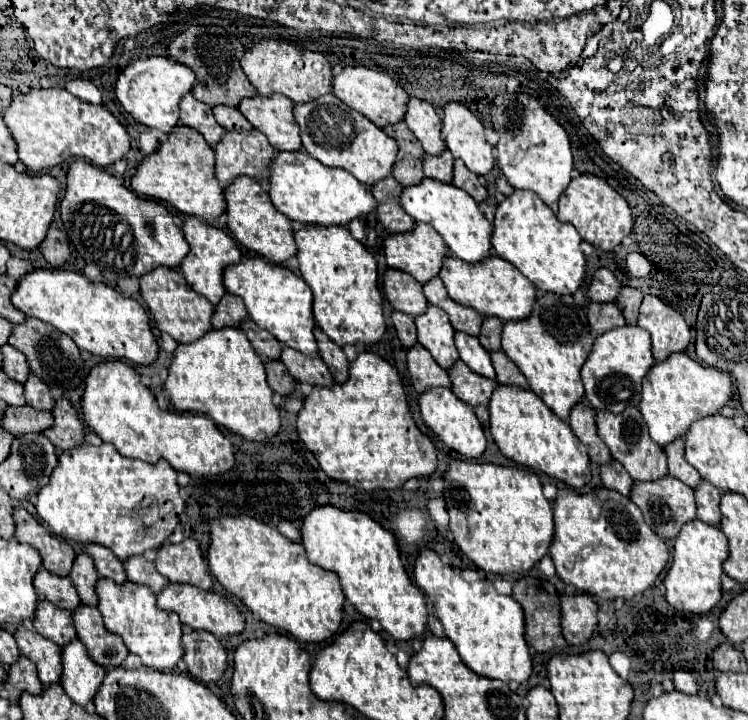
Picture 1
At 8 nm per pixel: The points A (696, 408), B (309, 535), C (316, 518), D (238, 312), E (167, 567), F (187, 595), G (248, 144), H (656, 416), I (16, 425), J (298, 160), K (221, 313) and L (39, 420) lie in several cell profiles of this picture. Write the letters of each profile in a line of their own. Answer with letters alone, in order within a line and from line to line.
A H
B C
D K
E
F
G
I L
J

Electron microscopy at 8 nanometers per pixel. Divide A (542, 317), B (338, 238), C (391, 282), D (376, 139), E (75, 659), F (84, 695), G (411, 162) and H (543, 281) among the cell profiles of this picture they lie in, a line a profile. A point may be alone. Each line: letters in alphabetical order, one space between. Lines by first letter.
A
B
C
D
E F
G
H

